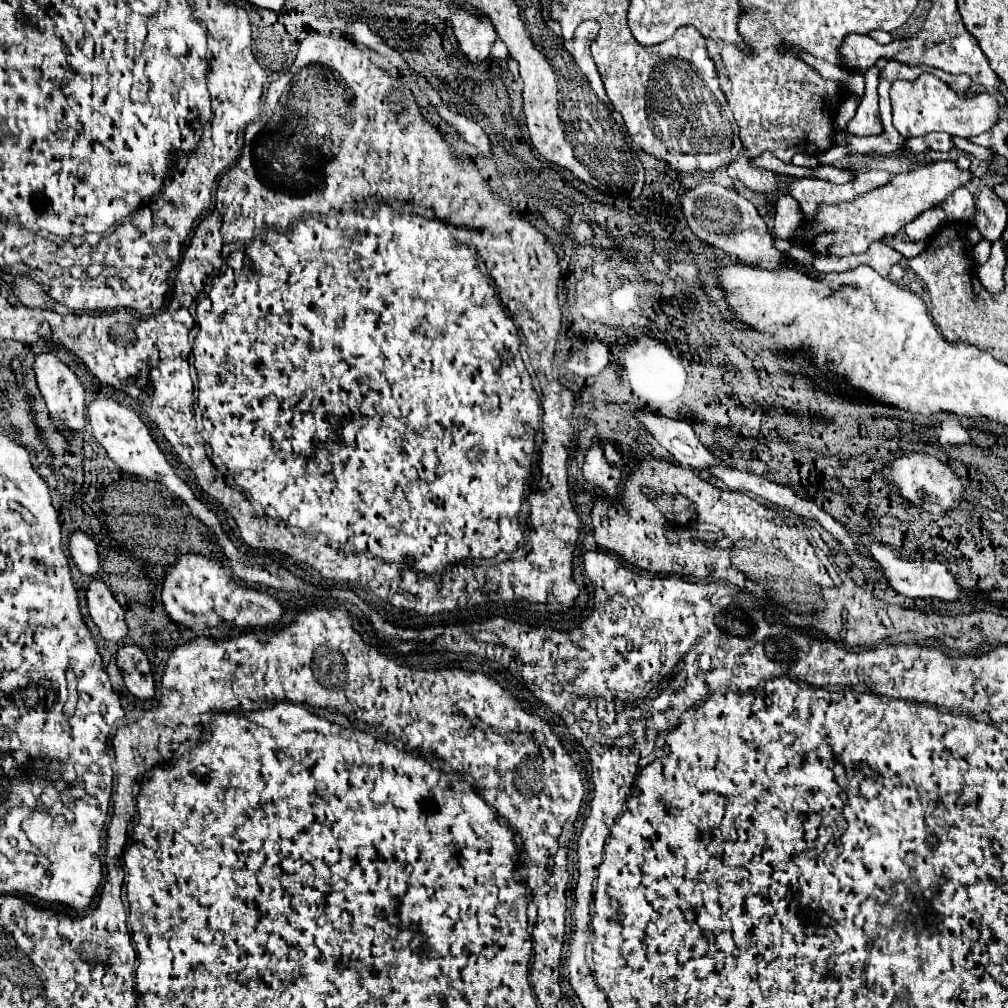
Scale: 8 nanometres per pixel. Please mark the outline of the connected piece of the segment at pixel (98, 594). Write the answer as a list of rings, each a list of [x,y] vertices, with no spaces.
[[[94,579],[88,587],[86,597],[88,597],[90,617],[96,623],[100,635],[106,641],[124,645],[128,639],[128,625],[124,621],[124,609],[110,593],[110,589],[102,581]]]

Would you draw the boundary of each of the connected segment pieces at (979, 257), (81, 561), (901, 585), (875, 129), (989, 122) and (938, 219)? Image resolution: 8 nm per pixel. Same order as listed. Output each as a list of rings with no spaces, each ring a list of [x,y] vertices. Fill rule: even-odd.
[[[982,239],[979,243],[974,246],[974,259],[978,265],[984,265],[988,258],[990,257],[992,243]]]
[[[74,533],[70,537],[70,555],[82,575],[86,575],[90,579],[94,579],[98,575],[100,553],[98,553],[96,543],[88,535]]]
[[[862,537],[868,553],[874,557],[874,561],[880,563],[880,567],[884,569],[884,575],[886,579],[890,581],[892,589],[904,597],[910,597],[910,599],[926,599],[926,601],[956,601],[962,593],[962,587],[960,583],[956,581],[954,573],[950,573],[946,569],[946,565],[942,565],[940,561],[926,561],[926,559],[918,559],[918,561],[908,561],[908,559],[902,559],[898,553],[894,553],[892,547],[888,545],[882,545],[880,541],[876,539],[870,539],[870,537]]]
[[[874,65],[865,73],[865,91],[856,117],[848,123],[848,133],[852,135],[882,135],[884,127],[882,127],[882,119],[878,110],[879,95],[877,87],[879,84],[879,69]]]
[[[922,73],[914,81],[894,81],[890,91],[894,127],[904,137],[920,137],[932,132],[946,132],[962,138],[984,133],[996,125],[1000,117],[1000,103],[990,93],[958,95],[932,73]]]
[[[934,207],[932,213],[920,215],[916,221],[908,223],[904,227],[904,231],[906,231],[906,235],[908,235],[910,241],[924,241],[924,239],[930,239],[936,233],[938,225],[942,225],[944,221],[948,221],[946,213],[942,213],[940,207]]]

